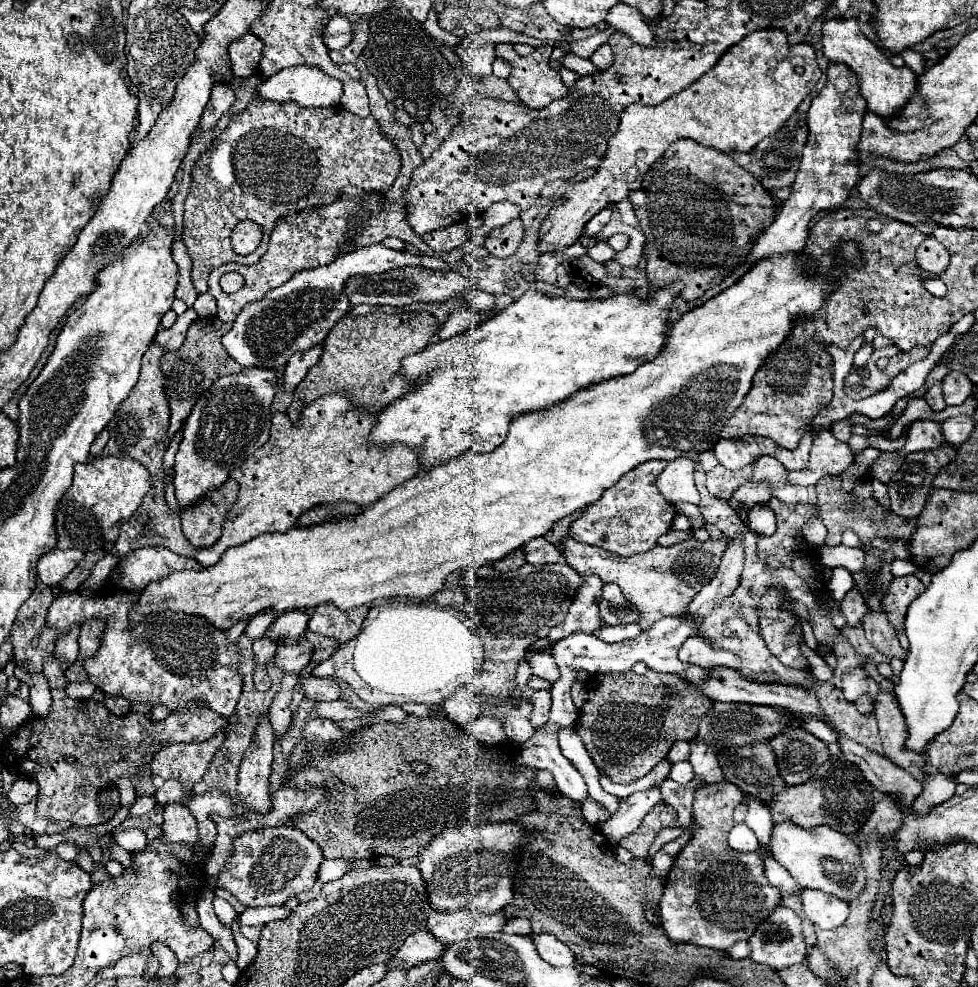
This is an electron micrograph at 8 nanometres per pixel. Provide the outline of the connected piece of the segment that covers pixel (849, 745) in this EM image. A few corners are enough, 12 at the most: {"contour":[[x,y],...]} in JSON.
{"contour":[[840,735],[844,757],[874,789],[908,807],[922,793],[904,769]]}

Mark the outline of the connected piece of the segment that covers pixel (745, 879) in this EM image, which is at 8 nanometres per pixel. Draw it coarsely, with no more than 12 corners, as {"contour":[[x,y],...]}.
{"contour":[[694,793],[660,899],[674,943],[730,949],[782,905],[728,845],[744,793]]}

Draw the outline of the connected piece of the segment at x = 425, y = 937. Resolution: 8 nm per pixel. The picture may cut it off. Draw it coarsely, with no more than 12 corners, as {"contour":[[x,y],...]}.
{"contour":[[428,929],[406,937],[394,959],[416,967],[438,959],[448,945],[440,945]]}

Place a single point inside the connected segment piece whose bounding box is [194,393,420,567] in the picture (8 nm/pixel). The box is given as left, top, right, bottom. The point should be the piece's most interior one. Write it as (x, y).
(326, 459)

